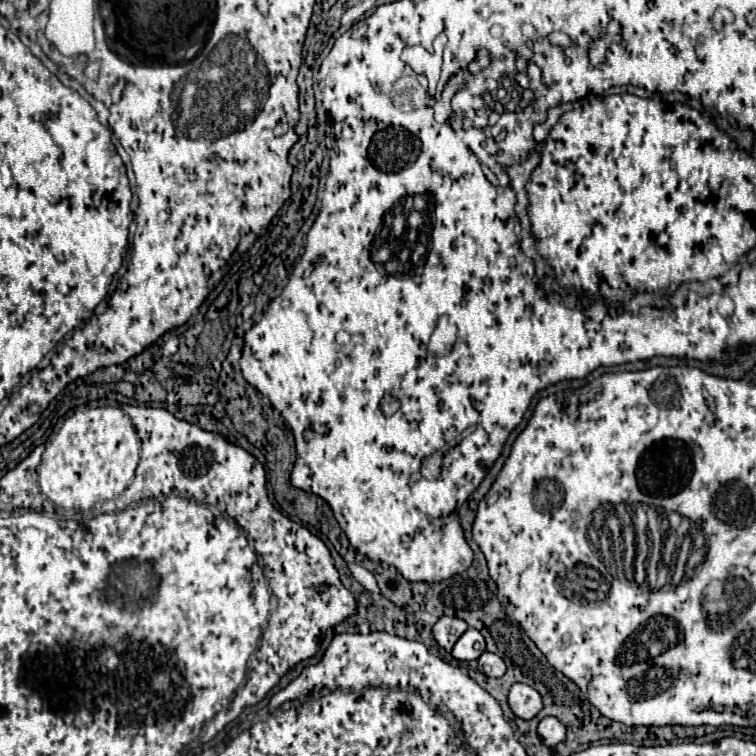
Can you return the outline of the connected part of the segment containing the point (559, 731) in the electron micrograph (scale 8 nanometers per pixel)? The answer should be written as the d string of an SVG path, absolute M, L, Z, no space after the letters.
M546 716L538 724L538 736L542 738L542 742L546 746L556 746L556 744L564 742L564 738L566 738L566 726L558 718Z

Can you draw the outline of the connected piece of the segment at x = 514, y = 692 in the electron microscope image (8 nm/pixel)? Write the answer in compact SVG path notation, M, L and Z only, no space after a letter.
M512 684L508 694L508 706L522 720L530 720L542 710L542 698L528 684Z

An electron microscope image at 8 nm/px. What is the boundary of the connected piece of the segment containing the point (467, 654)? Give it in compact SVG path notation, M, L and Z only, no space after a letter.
M468 628L460 638L458 642L454 644L452 648L452 656L456 660L478 660L478 656L486 650L486 642L484 642L484 636L474 630L474 628Z

